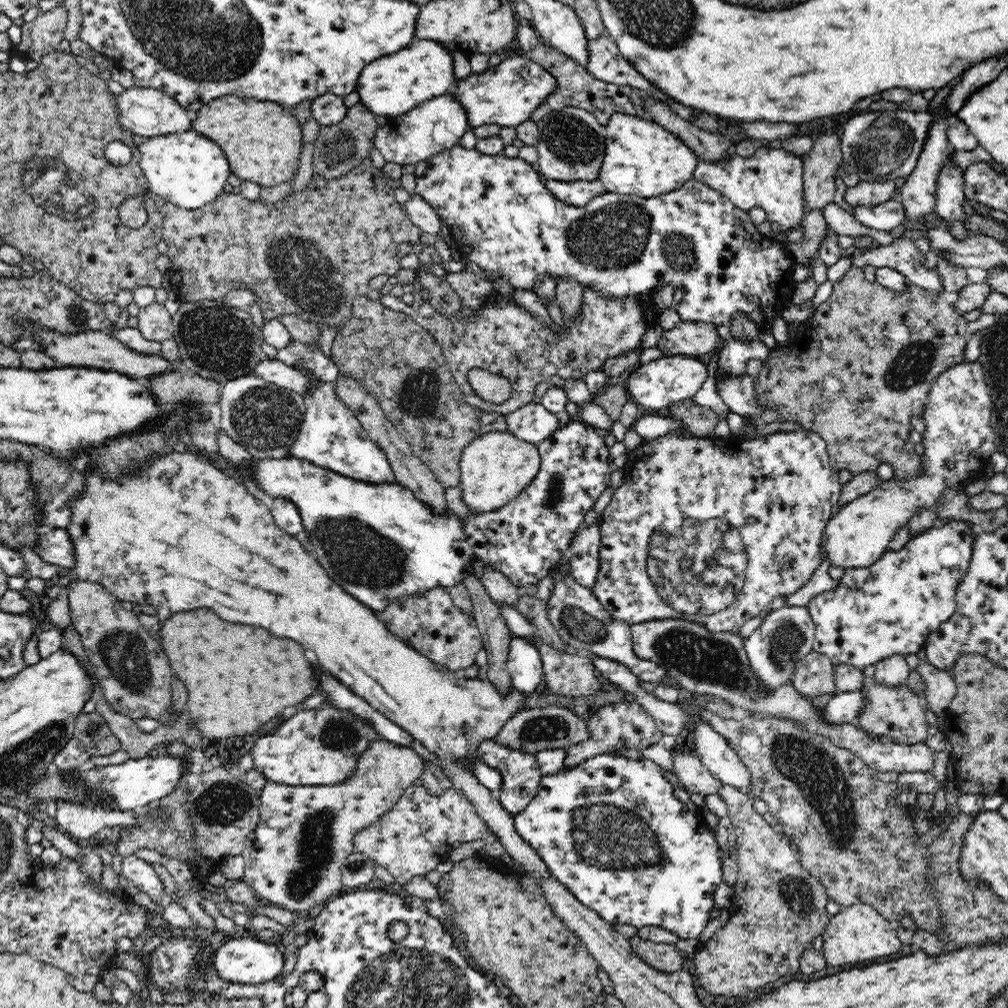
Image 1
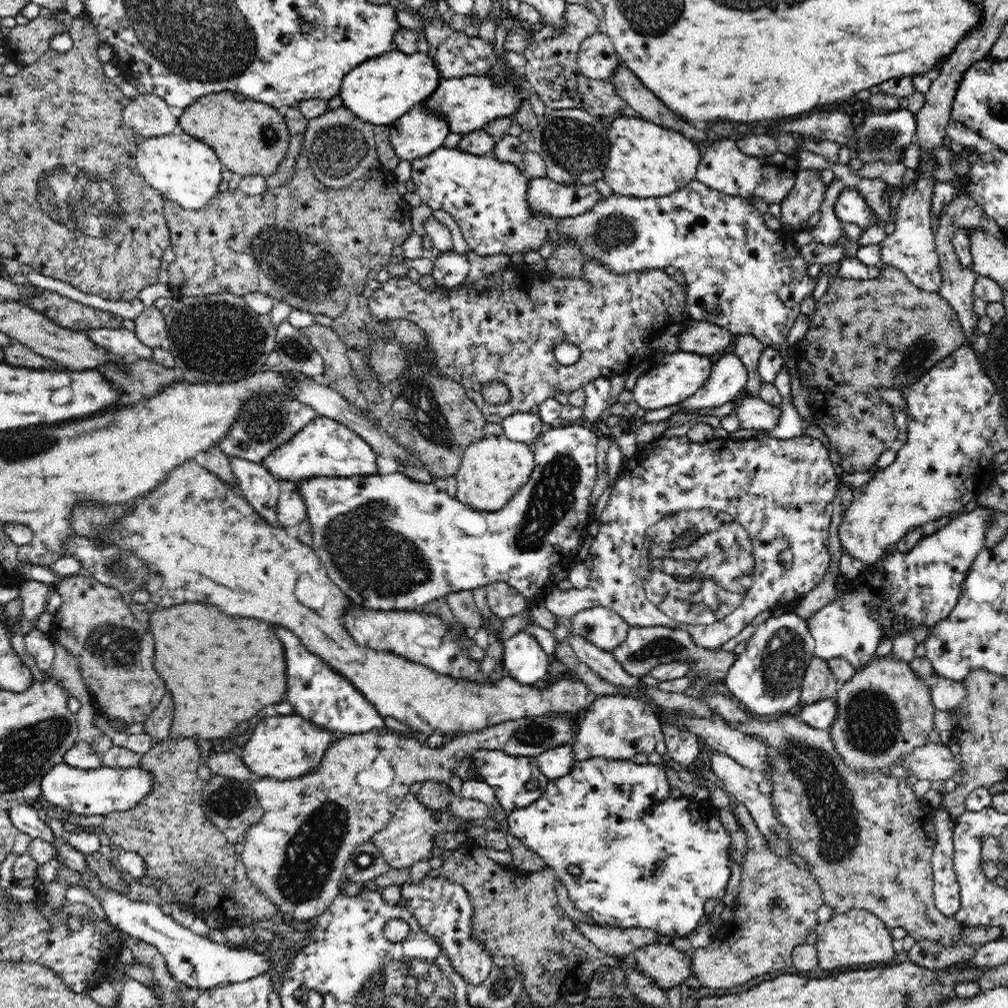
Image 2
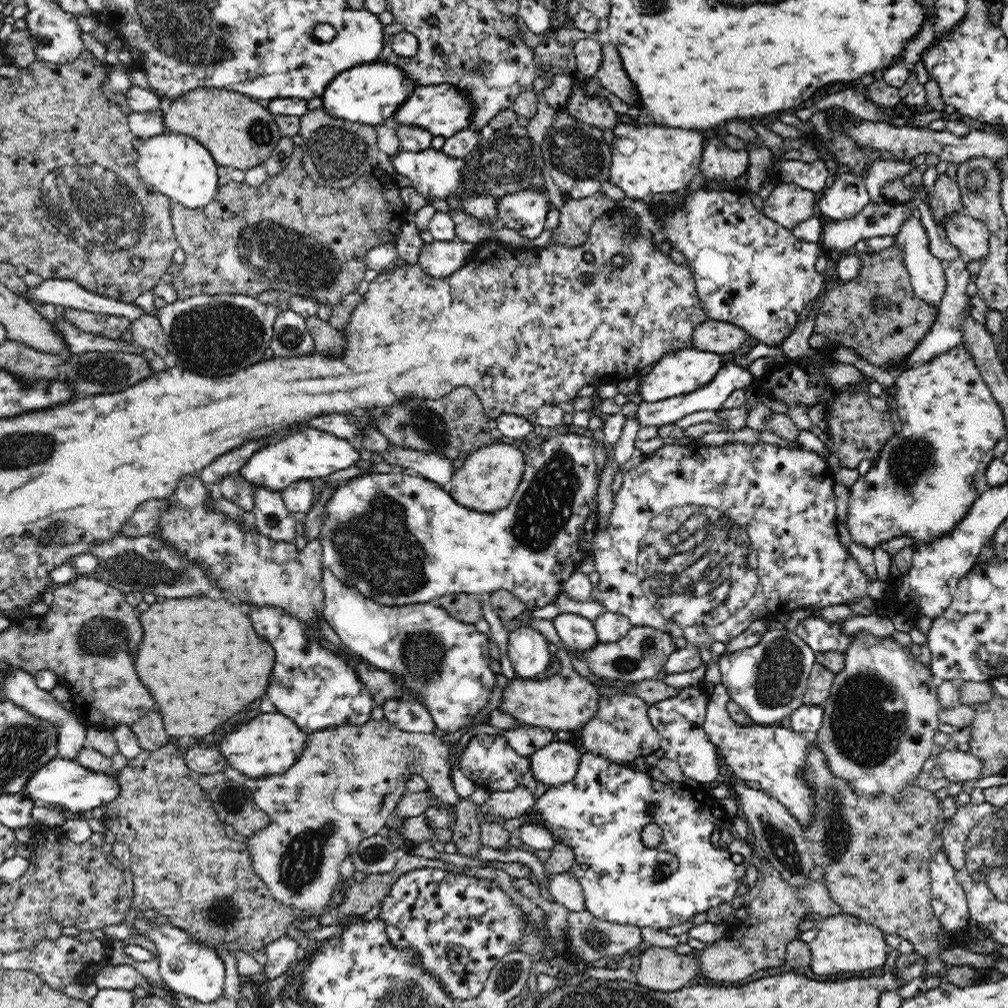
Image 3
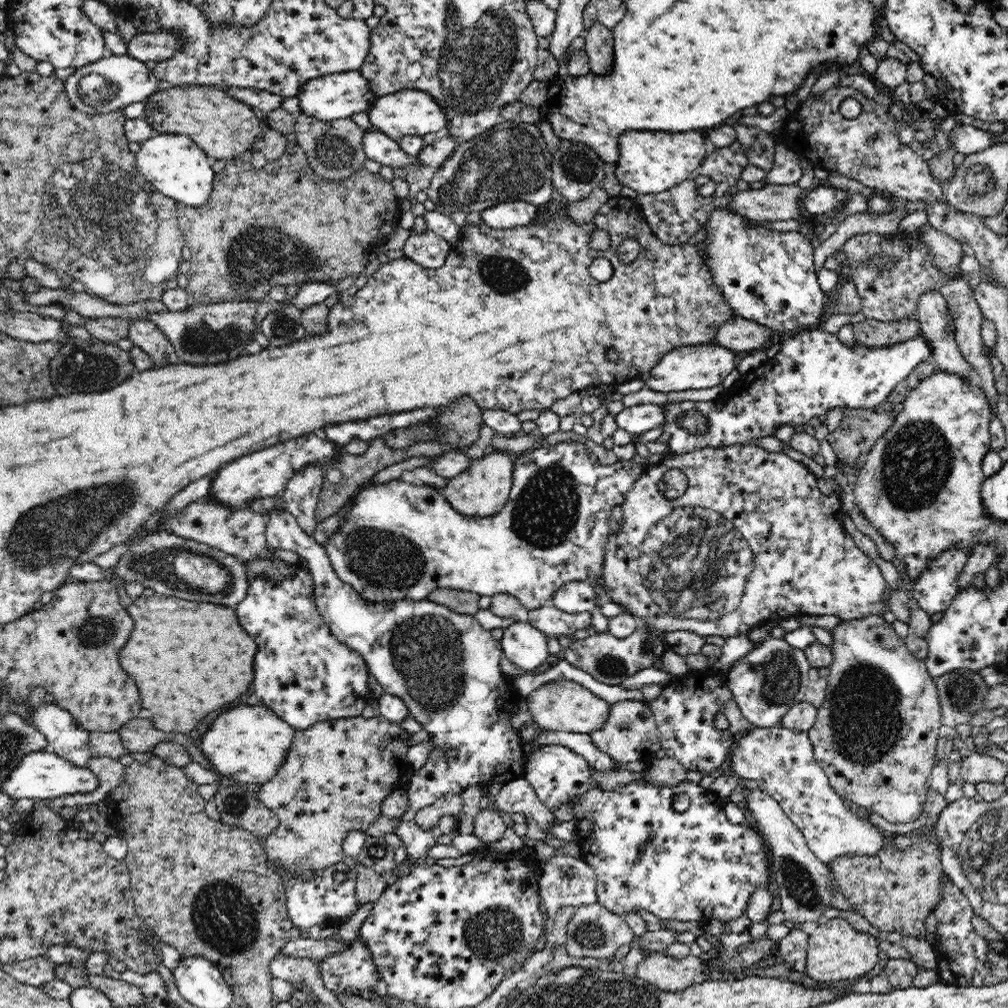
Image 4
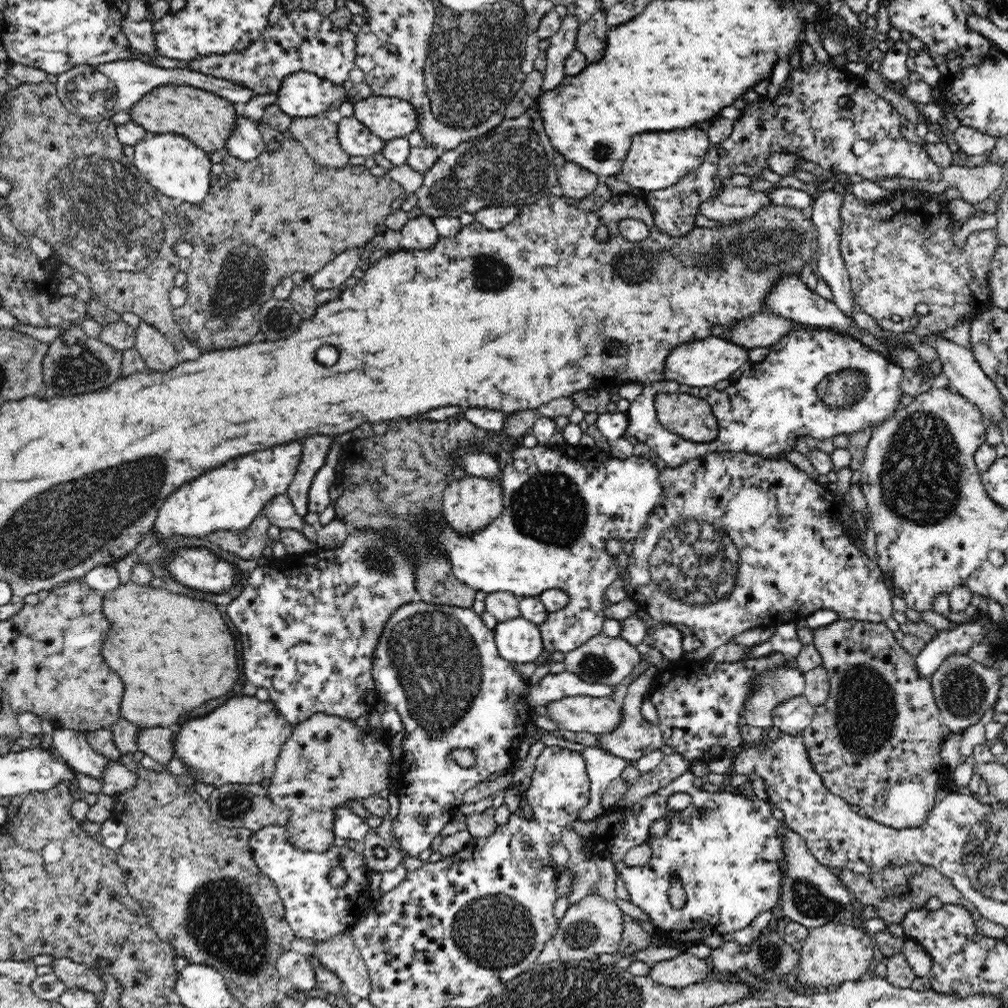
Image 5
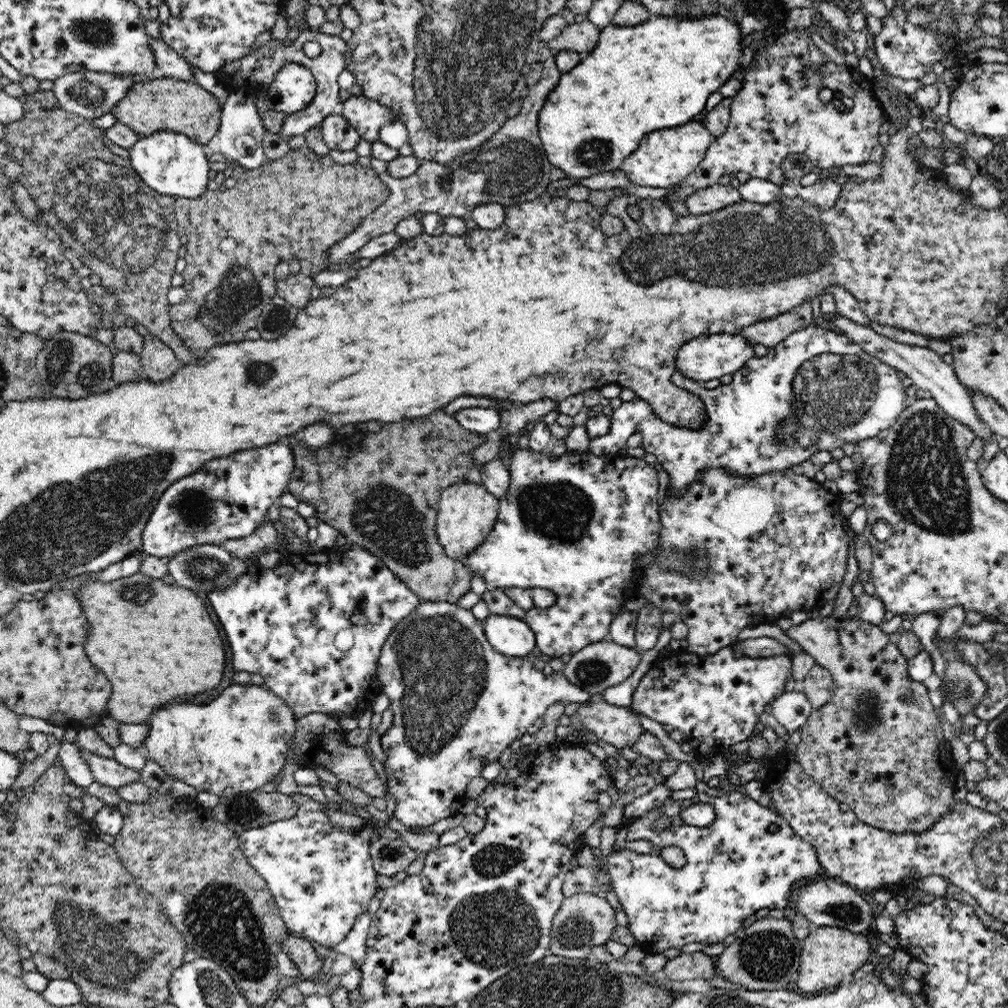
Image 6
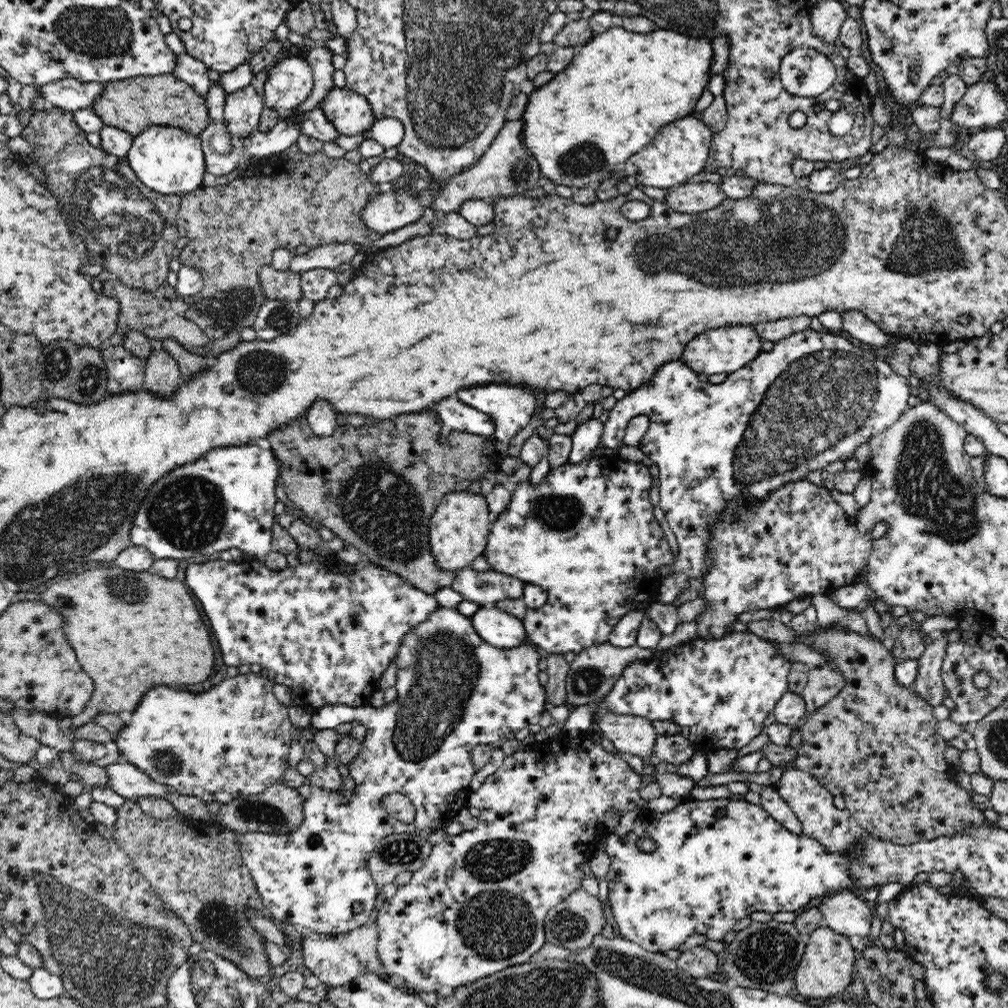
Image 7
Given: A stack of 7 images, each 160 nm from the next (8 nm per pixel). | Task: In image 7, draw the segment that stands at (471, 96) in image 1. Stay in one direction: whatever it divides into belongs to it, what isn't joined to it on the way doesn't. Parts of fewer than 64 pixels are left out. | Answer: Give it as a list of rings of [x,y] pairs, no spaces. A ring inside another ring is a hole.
[[[332,87],[320,101],[319,109],[339,134],[354,136],[371,128],[375,118],[371,104],[348,87]]]

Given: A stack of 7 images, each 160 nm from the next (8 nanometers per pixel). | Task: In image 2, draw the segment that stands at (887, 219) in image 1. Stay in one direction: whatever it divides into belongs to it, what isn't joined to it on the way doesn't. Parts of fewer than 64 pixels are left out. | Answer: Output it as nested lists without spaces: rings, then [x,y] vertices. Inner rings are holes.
[[[854,188],[842,190],[842,193],[838,195],[834,203],[834,211],[842,224],[852,223],[861,228],[884,224],[872,215],[867,202]]]

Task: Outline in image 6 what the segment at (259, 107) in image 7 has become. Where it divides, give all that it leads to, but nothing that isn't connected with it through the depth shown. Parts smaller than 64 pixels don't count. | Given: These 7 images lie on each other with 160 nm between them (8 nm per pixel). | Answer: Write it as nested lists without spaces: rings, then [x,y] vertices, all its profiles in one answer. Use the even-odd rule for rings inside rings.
[[[231,89],[226,100],[221,103],[221,121],[217,132],[221,154],[248,169],[260,167],[267,160],[265,150],[262,148],[265,128],[254,99],[244,90]]]

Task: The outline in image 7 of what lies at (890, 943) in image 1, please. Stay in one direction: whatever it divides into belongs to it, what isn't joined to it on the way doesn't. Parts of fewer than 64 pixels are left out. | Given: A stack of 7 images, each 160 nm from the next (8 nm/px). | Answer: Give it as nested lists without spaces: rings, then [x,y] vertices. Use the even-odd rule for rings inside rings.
[[[822,926],[812,931],[806,937],[807,945],[804,954],[796,967],[794,975],[795,987],[800,996],[805,998],[830,998],[843,992],[851,983],[854,972],[854,949],[848,936],[834,932],[831,928]]]

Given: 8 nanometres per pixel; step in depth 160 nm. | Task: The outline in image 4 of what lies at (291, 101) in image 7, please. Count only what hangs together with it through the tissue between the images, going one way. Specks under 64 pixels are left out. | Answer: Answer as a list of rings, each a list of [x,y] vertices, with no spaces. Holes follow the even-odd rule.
[[[359,70],[336,72],[336,74],[308,80],[300,87],[297,97],[300,100],[302,113],[322,121],[351,118],[354,113],[367,112],[371,102],[376,98],[369,82]]]

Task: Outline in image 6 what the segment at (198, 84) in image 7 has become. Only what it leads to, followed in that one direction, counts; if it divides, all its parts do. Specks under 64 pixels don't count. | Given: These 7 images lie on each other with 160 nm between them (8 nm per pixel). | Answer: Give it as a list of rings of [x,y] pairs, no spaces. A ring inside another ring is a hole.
[[[150,35],[148,37],[150,37],[150,45],[152,45],[152,51],[154,51],[160,75],[185,81],[195,81],[194,73],[192,73],[194,66],[186,58],[178,55],[163,39],[156,39]]]

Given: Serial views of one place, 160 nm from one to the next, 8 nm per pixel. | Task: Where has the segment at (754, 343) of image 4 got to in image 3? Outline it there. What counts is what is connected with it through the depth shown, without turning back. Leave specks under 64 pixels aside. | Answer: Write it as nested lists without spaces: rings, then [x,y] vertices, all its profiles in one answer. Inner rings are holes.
[[[708,318],[692,334],[692,346],[700,351],[728,354],[738,350],[749,334],[732,323]]]

